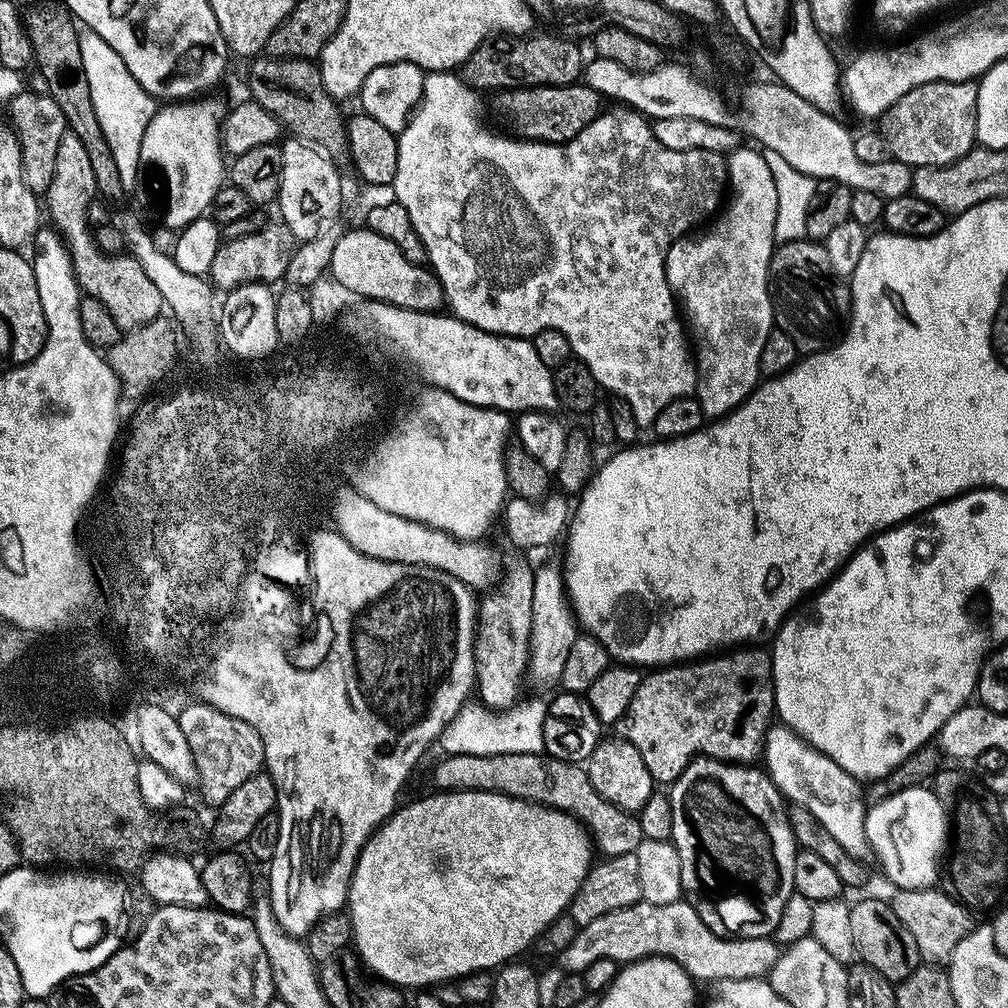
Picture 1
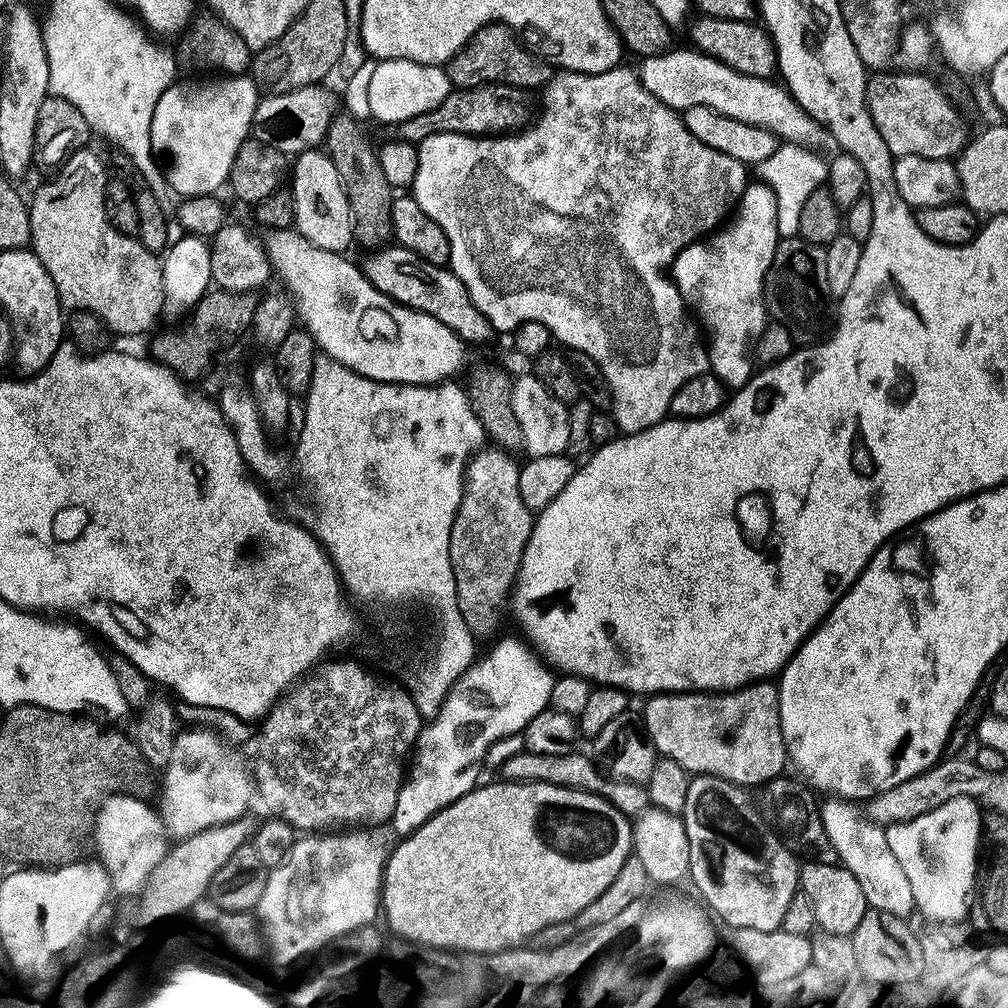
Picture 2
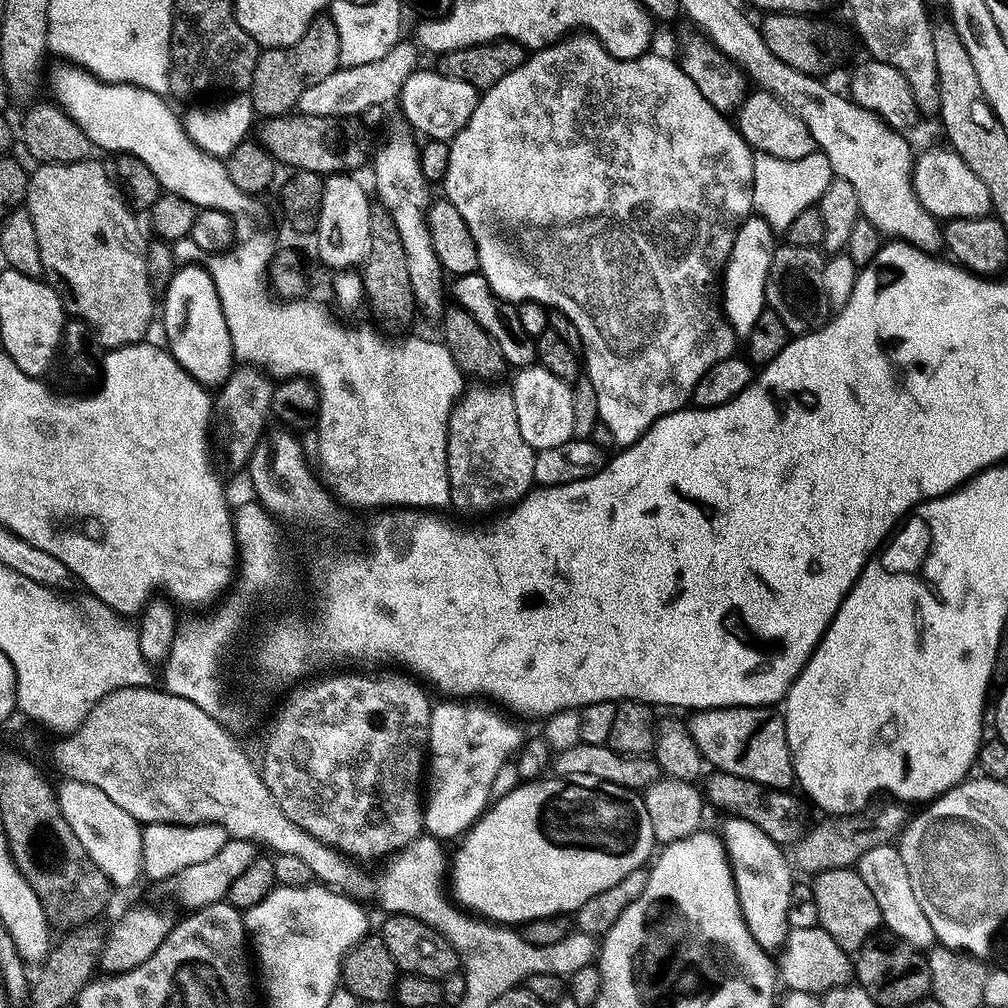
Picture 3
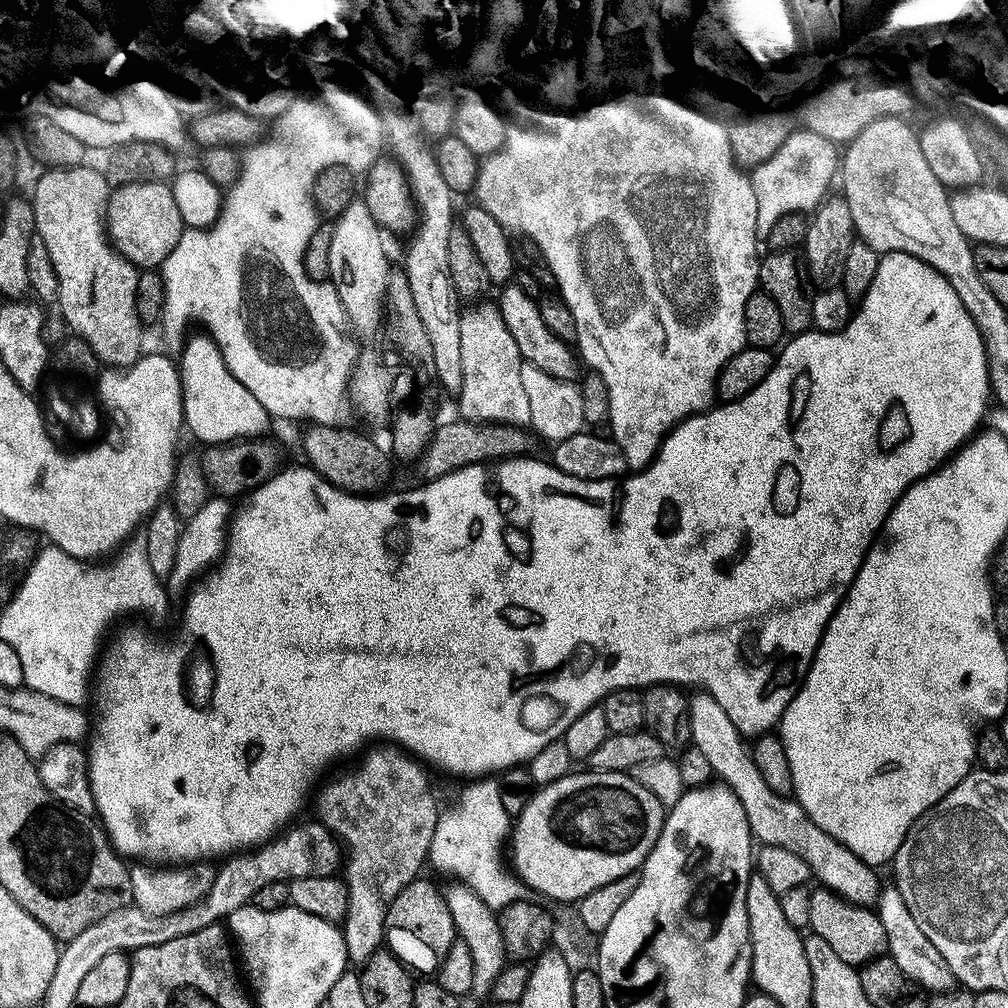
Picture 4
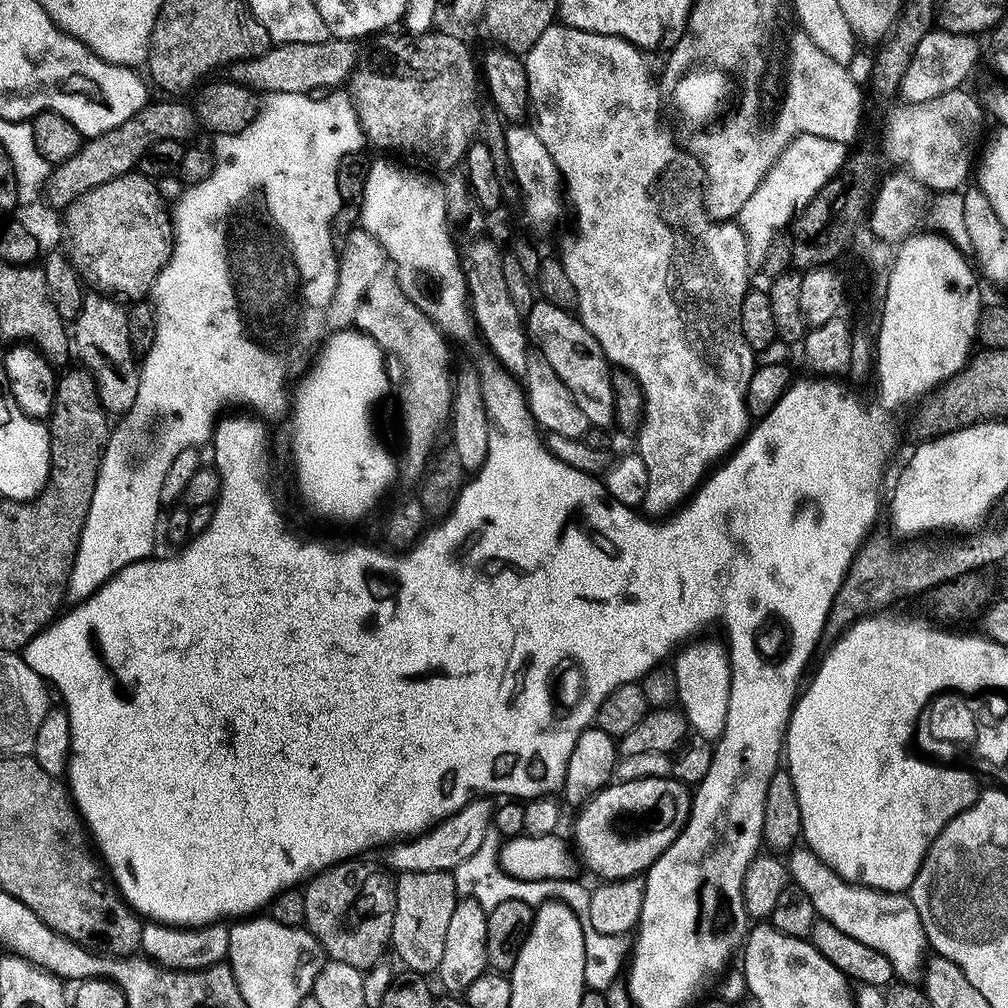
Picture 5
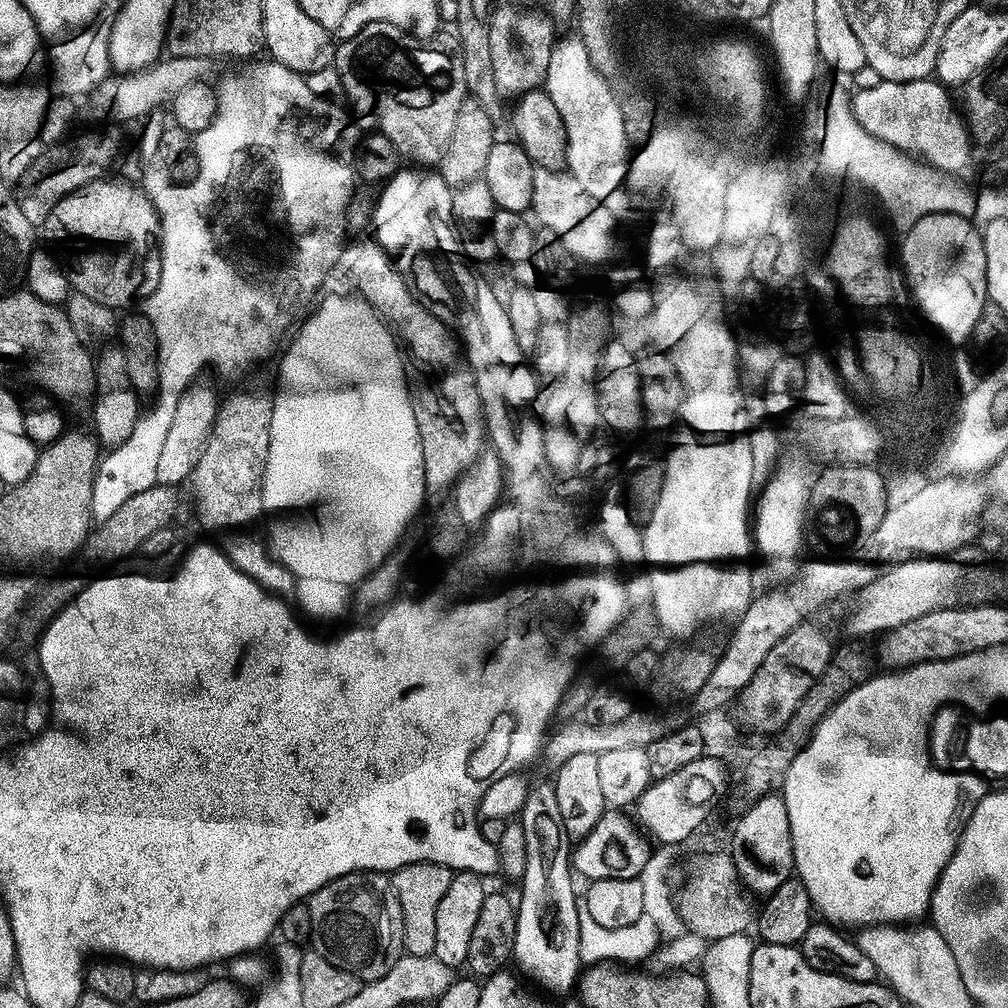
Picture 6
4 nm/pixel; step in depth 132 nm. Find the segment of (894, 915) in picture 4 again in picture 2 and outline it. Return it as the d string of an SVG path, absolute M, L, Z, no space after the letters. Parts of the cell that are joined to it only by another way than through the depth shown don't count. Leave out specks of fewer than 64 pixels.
M843 798L825 800L828 801L821 803L819 810L828 841L832 843L832 852L837 856L835 859L858 879L858 886L861 887L869 907L886 910L895 916L909 917L909 913L915 909L912 890L900 863L890 850L885 829L874 821L867 820L860 813L859 803Z

